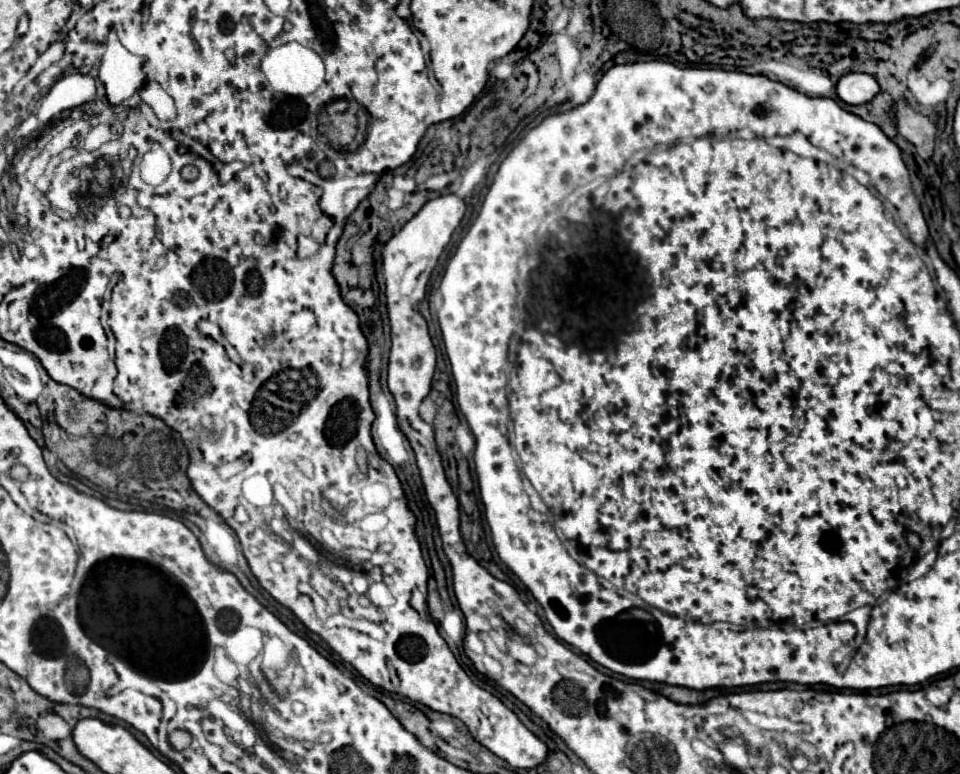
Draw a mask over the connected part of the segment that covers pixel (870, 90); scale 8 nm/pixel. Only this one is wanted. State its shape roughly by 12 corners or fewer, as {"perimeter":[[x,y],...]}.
{"perimeter":[[851,72],[837,82],[845,104],[865,104],[879,92],[869,74]]}

